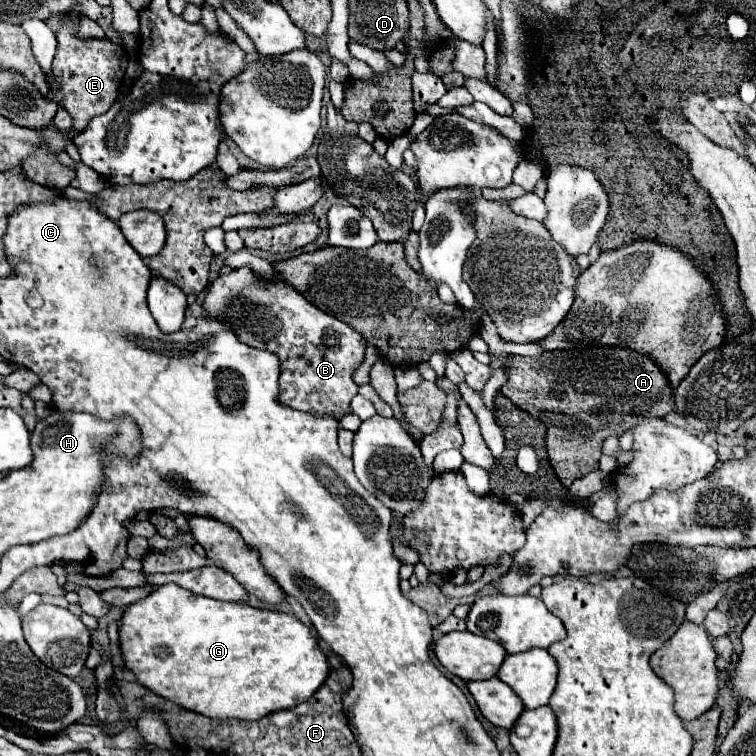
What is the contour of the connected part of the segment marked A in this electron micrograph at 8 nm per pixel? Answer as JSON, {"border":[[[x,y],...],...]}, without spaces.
{"border":[[[590,347],[570,351],[544,351],[540,357],[512,355],[508,369],[508,383],[502,393],[520,409],[546,425],[546,449],[552,469],[564,487],[570,487],[576,479],[598,469],[602,455],[602,443],[610,435],[622,435],[624,431],[642,423],[648,417],[666,417],[674,411],[672,385],[666,373],[640,351],[628,347]]]}

